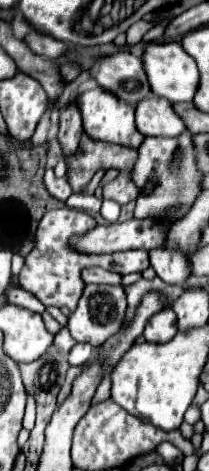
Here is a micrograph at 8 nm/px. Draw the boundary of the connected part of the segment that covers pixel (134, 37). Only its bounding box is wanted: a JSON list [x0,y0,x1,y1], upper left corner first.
[126,20,153,45]

